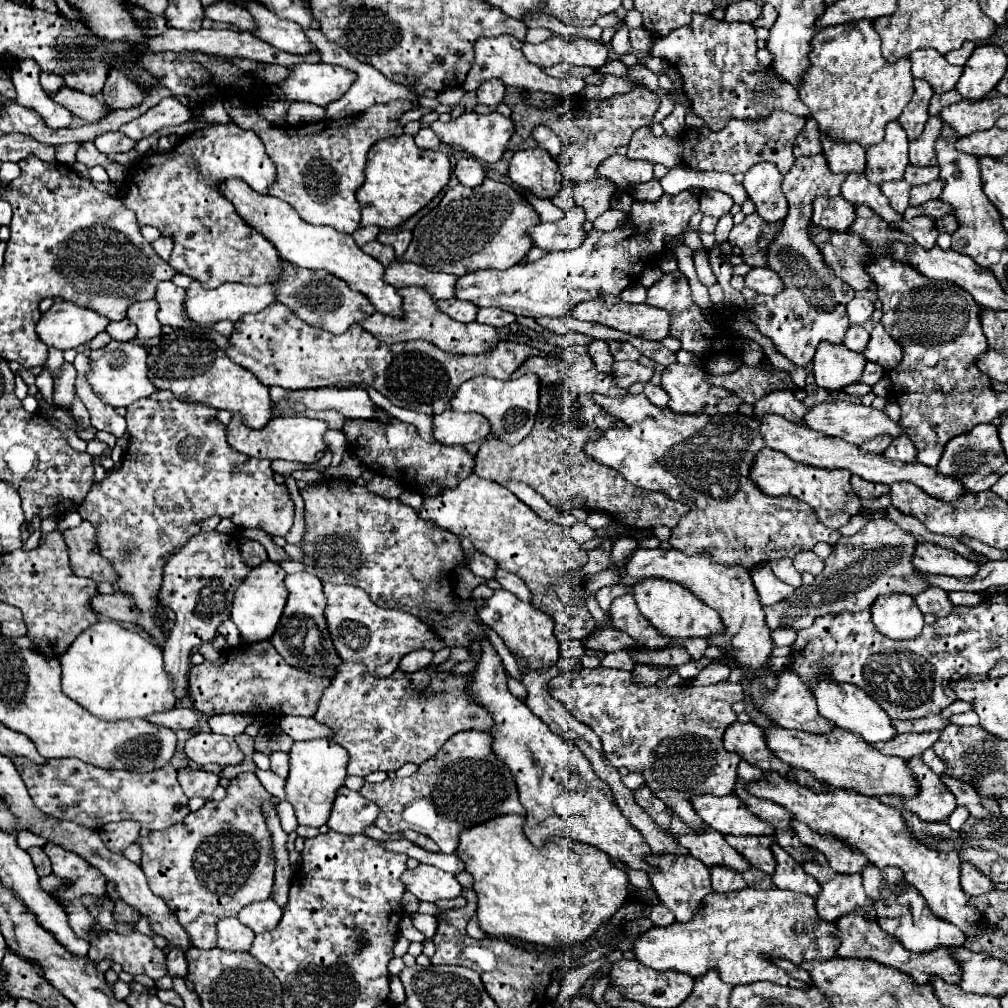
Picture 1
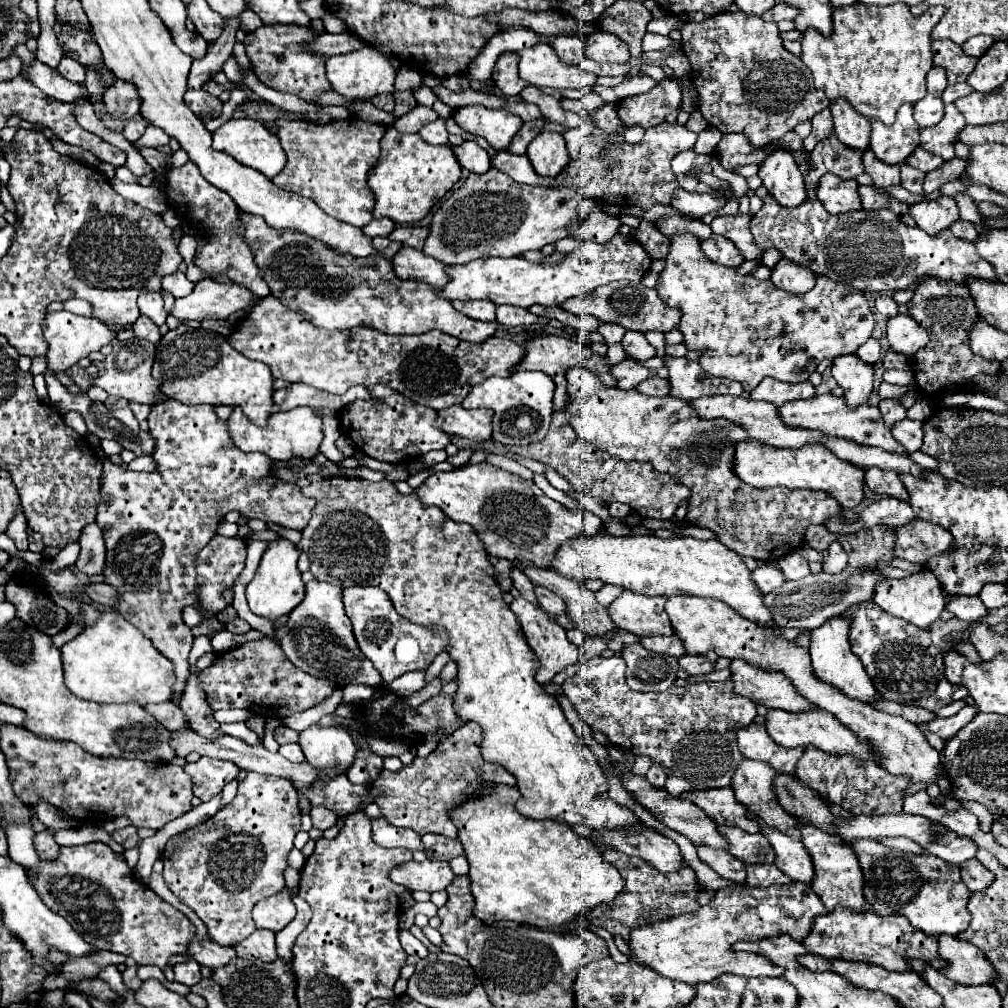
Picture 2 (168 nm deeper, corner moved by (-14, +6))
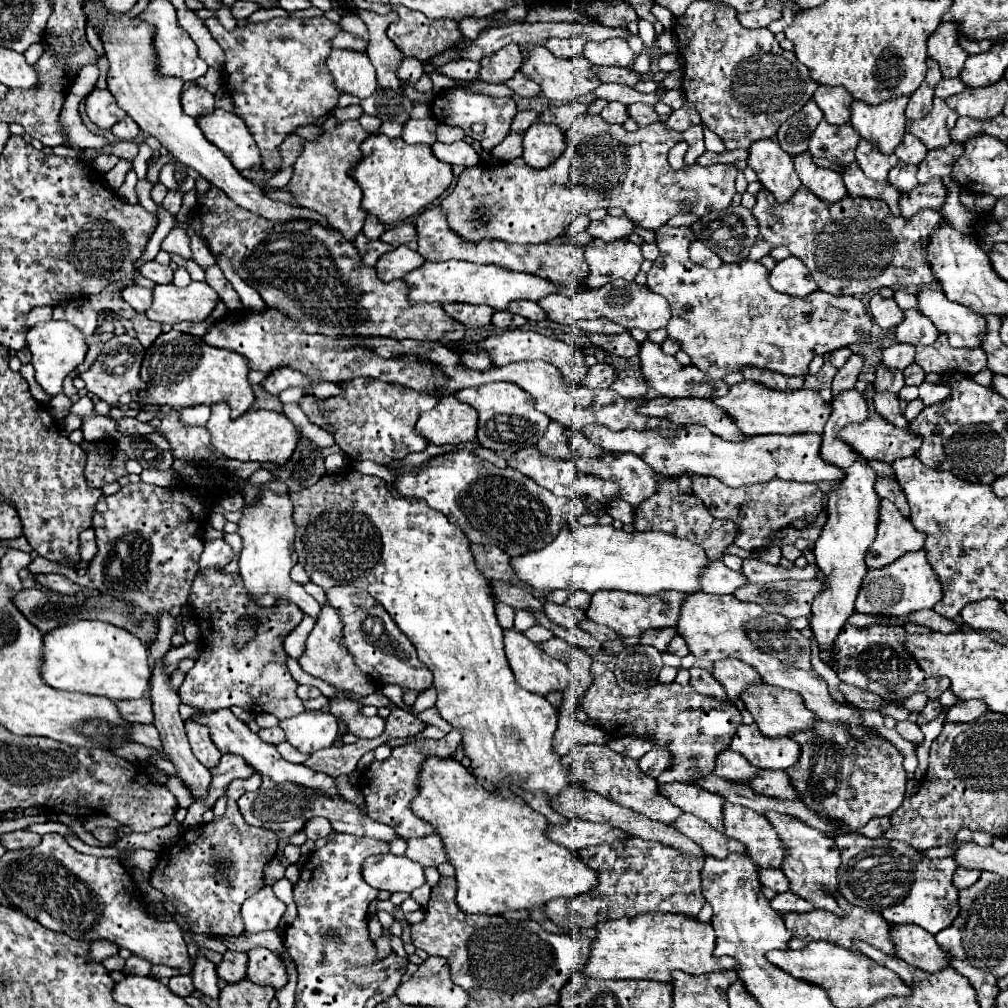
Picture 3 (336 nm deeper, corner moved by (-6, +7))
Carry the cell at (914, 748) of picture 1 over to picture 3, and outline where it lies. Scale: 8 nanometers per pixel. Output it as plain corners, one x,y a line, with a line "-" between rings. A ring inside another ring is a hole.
972,699
972,701
964,701
962,705
956,705
956,707
950,707
948,709
948,715
946,715
946,721
974,721
978,719
980,715
988,713
990,709
984,705
984,701
978,701
978,699

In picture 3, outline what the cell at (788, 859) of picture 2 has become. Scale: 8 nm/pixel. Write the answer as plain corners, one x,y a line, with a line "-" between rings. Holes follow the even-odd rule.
724,805
724,833
730,839
744,843
748,855
760,867
778,867
782,863
782,841
774,833
764,815
742,805

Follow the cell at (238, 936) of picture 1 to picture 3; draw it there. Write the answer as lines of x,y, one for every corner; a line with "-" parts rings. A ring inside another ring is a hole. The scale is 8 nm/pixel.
254,947
248,951
248,979
258,985
270,985
280,991
288,983
286,965
278,955
264,947

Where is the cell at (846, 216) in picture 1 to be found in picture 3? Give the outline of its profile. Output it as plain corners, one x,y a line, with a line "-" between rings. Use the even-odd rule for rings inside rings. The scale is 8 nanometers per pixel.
804,151
794,157
794,167
800,177
800,181
816,195
822,197
824,201
838,201
846,197
846,187
842,181
842,175
832,169
818,167
812,161
812,153

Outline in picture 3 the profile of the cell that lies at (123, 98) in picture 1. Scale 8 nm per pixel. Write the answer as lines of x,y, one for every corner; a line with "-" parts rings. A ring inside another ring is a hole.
94,89
86,97
86,113
90,121
100,129
112,129
112,125
126,117
126,113
114,101
114,95
108,89

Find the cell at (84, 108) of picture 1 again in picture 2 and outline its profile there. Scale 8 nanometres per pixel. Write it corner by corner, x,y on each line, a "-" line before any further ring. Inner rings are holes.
34,60
32,66
28,68
32,82
50,98
60,100
60,102
76,102
78,98
84,96
84,86
78,82
70,82
64,76
58,74
58,70

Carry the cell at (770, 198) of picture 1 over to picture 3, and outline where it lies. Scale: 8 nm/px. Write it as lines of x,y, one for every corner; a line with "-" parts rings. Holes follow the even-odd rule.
774,139
752,141
748,151
748,167
758,173
760,183
774,193
778,201
790,199
800,185
792,157

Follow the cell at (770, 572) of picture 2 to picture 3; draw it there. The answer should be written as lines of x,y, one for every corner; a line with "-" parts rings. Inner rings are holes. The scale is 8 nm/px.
710,561
710,565
706,565
700,573
700,587
704,593
714,593
714,595
734,593
734,589
746,583
748,581
742,575
742,571
732,571
722,561

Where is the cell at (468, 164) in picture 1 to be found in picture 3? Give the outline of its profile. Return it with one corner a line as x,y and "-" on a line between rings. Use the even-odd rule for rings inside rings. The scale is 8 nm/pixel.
436,141
432,145
432,153
448,163
448,165
462,165
462,167
474,167
480,163
478,153
472,149
470,143
466,141
454,141
454,143
440,143

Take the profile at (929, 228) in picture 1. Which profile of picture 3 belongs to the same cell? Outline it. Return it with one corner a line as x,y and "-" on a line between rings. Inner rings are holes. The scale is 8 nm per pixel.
932,177
926,185
916,185
900,195
900,213
910,219
918,209
940,209
946,199
946,187
940,177

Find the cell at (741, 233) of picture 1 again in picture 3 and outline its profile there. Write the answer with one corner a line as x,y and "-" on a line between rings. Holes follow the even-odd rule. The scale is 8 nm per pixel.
800,185
794,197
784,203
776,201
772,193
762,187
756,193
752,213
760,223
760,235
748,259
759,261
774,247
784,245
794,257
806,263
818,287
830,295
856,297
880,287
904,289
912,285
930,285
936,281
920,241
928,241
930,231
940,225
940,211
922,209
914,217
904,219
894,217
888,205
880,199
848,195
830,205

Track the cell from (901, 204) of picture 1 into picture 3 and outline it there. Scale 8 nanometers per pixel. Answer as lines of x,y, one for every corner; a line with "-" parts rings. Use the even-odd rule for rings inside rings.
898,163
894,165
894,169
890,169
890,175
888,175
890,183
894,187
898,187
900,191
904,189
912,189
918,181
916,181
916,165
908,165
908,163

